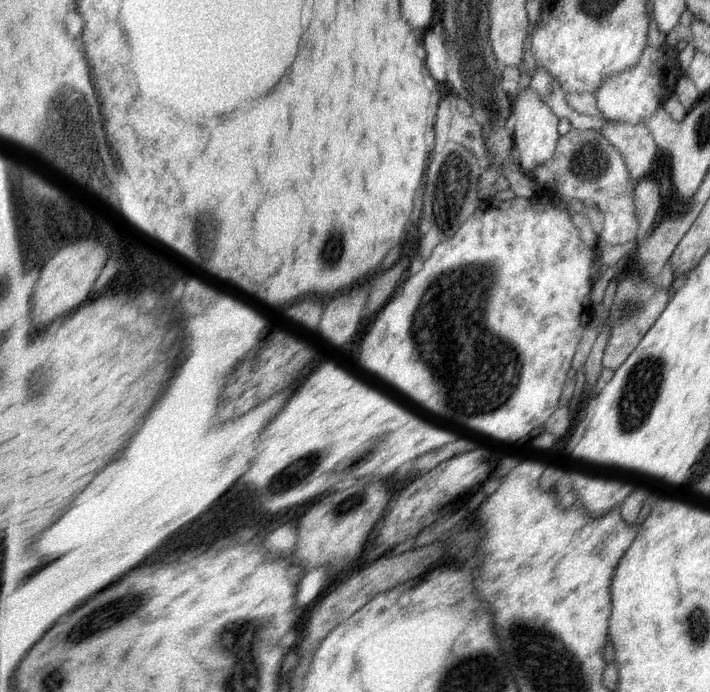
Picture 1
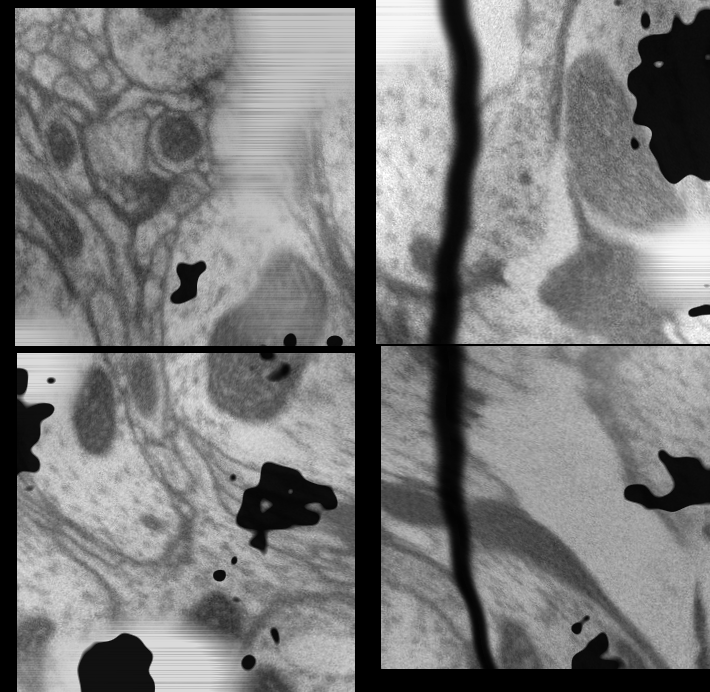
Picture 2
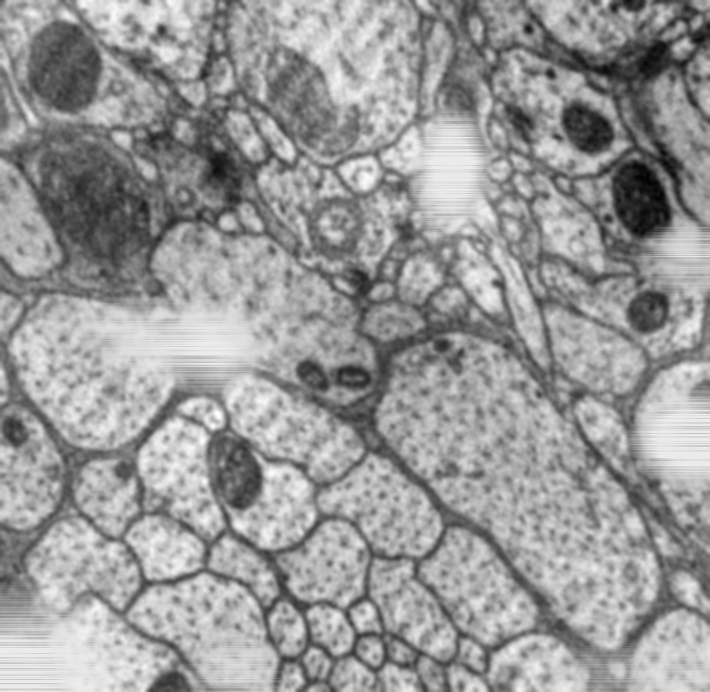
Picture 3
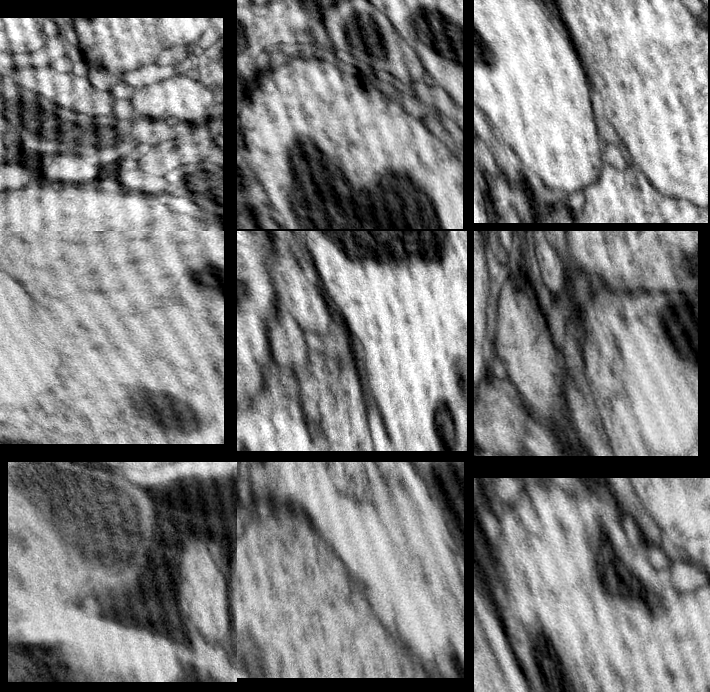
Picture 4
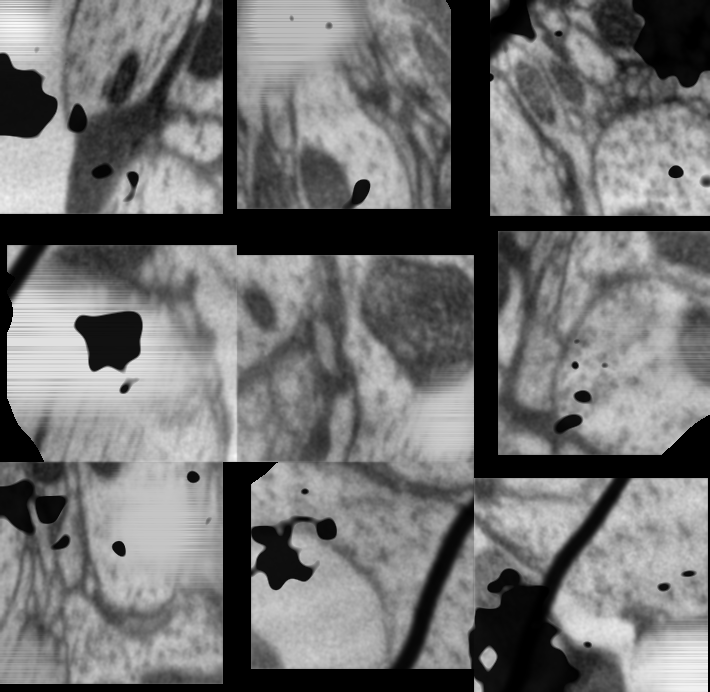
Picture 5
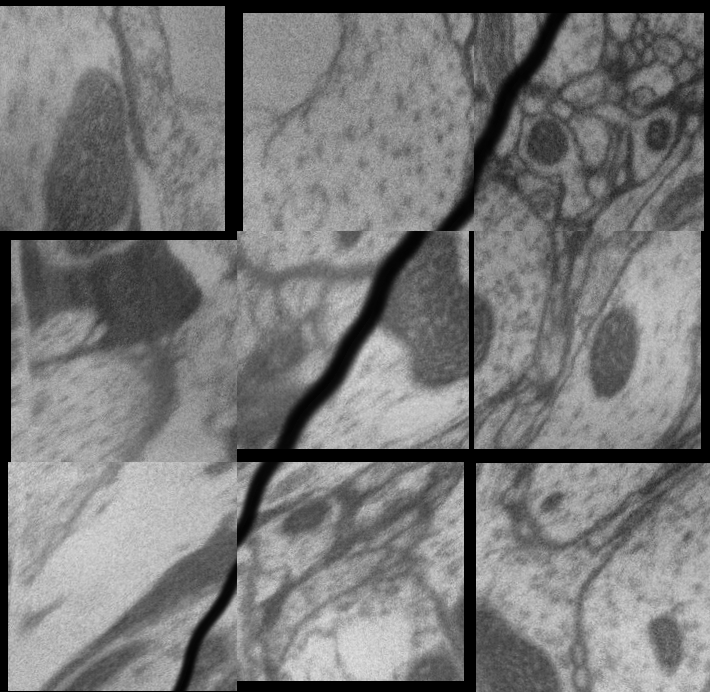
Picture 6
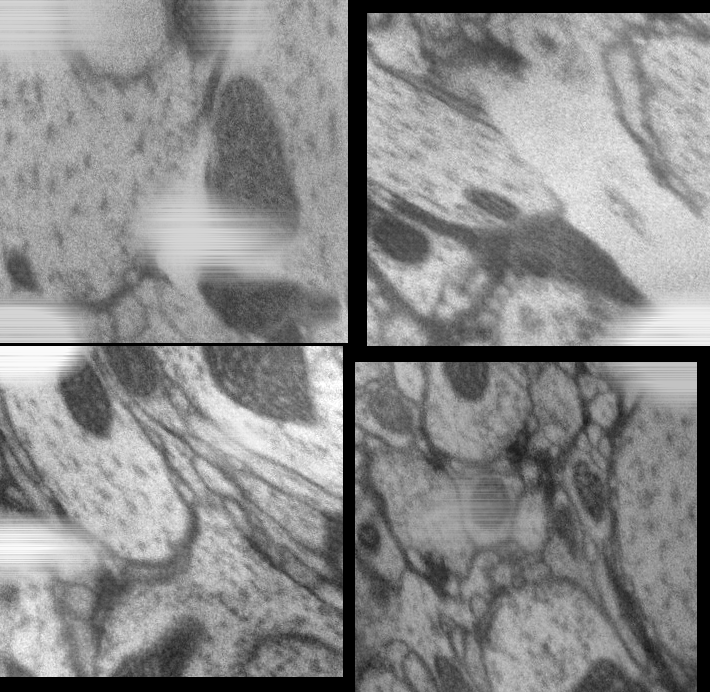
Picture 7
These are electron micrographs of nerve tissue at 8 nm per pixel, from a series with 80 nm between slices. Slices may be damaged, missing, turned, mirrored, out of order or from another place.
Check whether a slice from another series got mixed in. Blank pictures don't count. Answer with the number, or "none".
3

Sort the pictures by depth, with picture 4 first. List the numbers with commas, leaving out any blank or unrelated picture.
4, 1, 6, 2, 5, 7

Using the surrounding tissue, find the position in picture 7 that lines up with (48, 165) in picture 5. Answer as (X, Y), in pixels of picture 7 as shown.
(596, 215)

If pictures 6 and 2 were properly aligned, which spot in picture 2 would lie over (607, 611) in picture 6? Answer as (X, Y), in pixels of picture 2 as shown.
(95, 614)

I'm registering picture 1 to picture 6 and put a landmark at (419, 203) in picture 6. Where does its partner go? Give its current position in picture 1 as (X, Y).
(381, 202)

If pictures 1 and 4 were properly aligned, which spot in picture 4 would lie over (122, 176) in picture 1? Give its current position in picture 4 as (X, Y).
(114, 467)

